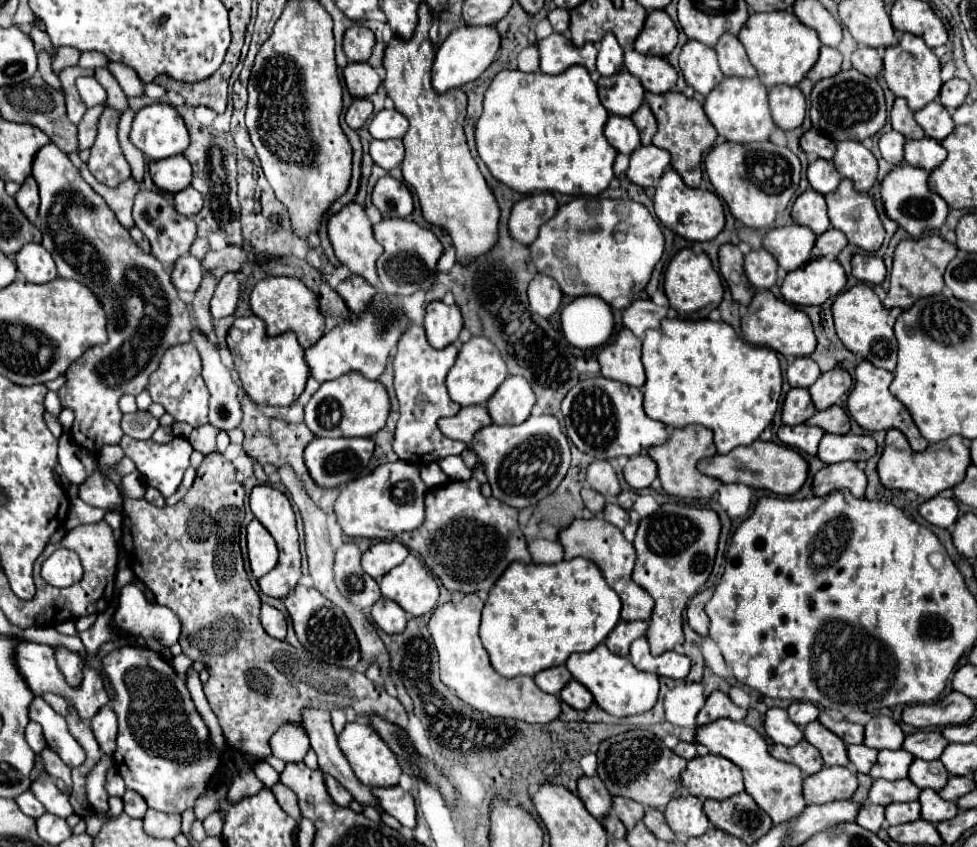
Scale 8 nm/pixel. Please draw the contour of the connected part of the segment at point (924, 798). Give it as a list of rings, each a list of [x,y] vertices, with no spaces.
[[[923,789],[919,795],[919,803],[921,803],[921,817],[929,823],[939,823],[939,821],[947,821],[951,817],[957,815],[957,805],[953,801],[943,801],[937,791],[931,789]]]

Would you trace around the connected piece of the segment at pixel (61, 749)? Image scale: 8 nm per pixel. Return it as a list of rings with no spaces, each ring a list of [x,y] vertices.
[[[35,697],[29,705],[29,719],[43,727],[47,747],[59,753],[59,757],[69,767],[77,767],[85,761],[83,747],[71,737],[65,719],[59,713],[55,713],[41,697]]]

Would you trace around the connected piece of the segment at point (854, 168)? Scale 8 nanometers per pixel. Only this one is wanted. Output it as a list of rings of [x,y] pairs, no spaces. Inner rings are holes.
[[[839,141],[833,165],[853,181],[853,189],[859,193],[867,193],[877,181],[877,159],[859,141]]]

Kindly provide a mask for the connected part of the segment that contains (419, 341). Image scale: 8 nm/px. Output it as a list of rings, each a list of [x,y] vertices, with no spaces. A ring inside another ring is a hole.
[[[411,325],[411,329],[407,329],[407,333],[399,339],[397,355],[393,359],[393,369],[395,369],[395,393],[401,405],[401,417],[395,429],[393,451],[401,461],[421,467],[449,455],[461,455],[461,451],[467,447],[463,441],[443,437],[443,433],[437,429],[437,419],[453,417],[461,409],[461,405],[449,397],[445,387],[445,377],[453,367],[455,357],[457,357],[455,345],[441,351],[431,349],[431,345],[427,345],[423,327],[419,325]]]

